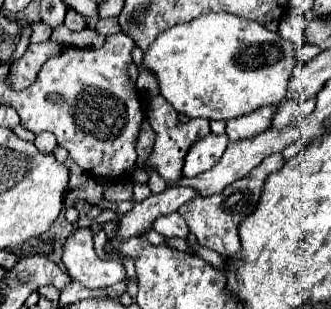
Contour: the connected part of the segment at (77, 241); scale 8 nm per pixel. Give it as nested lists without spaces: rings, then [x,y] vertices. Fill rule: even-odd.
[[[77,229],[63,243],[63,263],[71,279],[89,289],[109,287],[125,279],[123,265],[115,259],[101,259],[93,249],[91,229]]]

